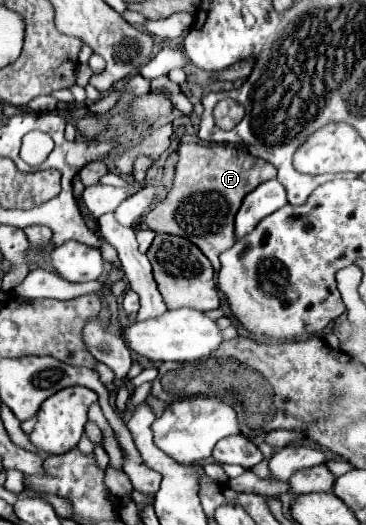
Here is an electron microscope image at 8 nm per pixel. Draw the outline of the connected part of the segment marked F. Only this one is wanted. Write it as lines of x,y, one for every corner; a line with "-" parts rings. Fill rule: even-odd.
189,143
179,147
175,185
163,203
157,203
145,217
155,233
179,235
195,243
219,271
219,253
235,243
235,215
241,201
267,179
275,179
277,169
247,151
229,145

